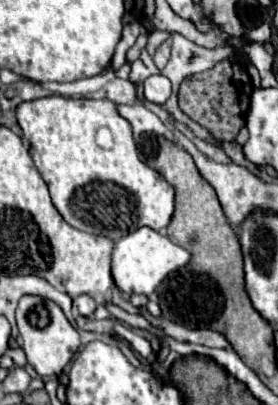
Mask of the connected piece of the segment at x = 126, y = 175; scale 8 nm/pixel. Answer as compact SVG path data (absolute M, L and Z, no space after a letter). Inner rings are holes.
M50 95L42 97L40 101L20 103L16 109L16 117L18 125L24 131L24 137L30 141L30 153L42 179L50 189L52 203L66 223L86 233L104 235L112 241L118 241L120 237L140 227L150 227L154 231L168 227L174 213L174 189L158 171L138 159L132 127L124 117L118 115L116 105L112 101ZM102 129L110 133L110 137L106 137L104 141L102 137L98 139L98 131Z

